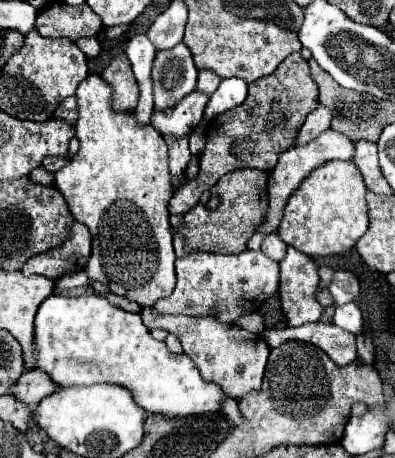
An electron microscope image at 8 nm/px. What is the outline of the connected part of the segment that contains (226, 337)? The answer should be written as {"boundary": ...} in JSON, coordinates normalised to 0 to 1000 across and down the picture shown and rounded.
{"boundary":[[[362,672],[357,690],[377,721],[413,716],[423,725],[448,729],[468,773],[494,790],[514,830],[554,838],[565,856],[575,856],[575,865],[590,865],[605,873],[635,852],[661,847],[661,830],[666,830],[676,777],[681,777],[681,755],[661,734],[610,721],[590,707],[559,707],[534,694],[478,694],[478,690],[423,690],[423,686],[387,690],[382,672]]]}

